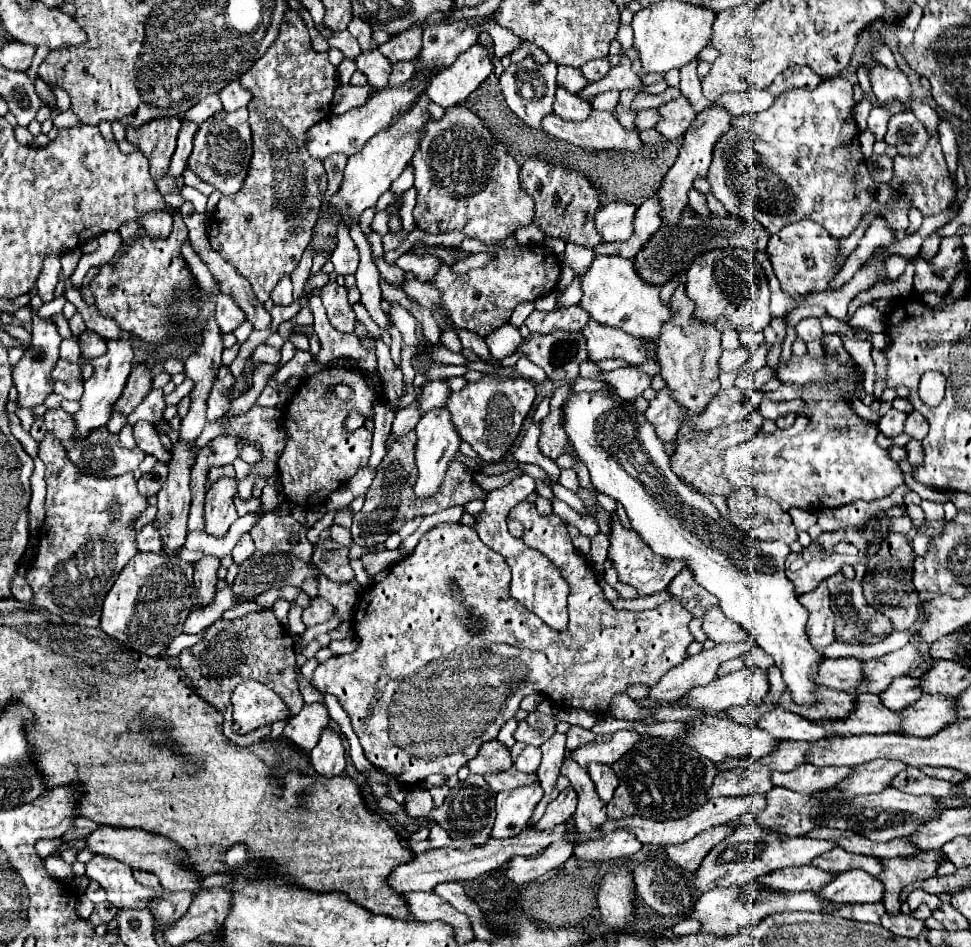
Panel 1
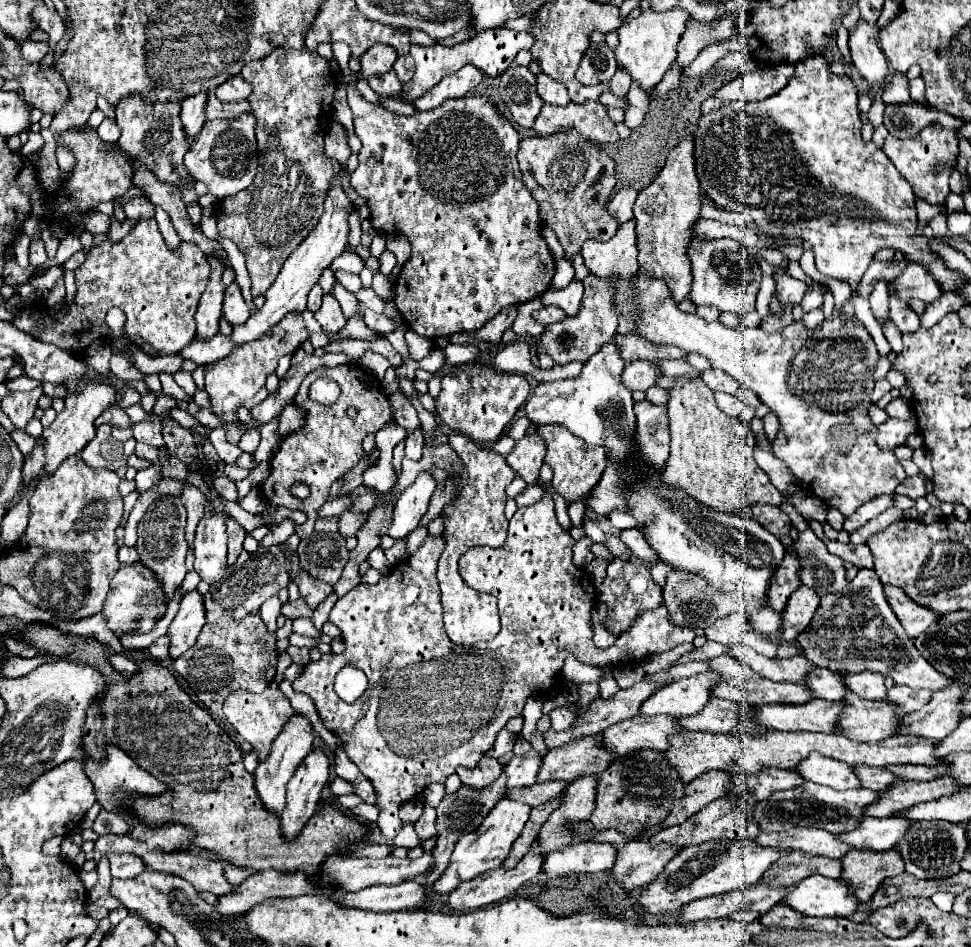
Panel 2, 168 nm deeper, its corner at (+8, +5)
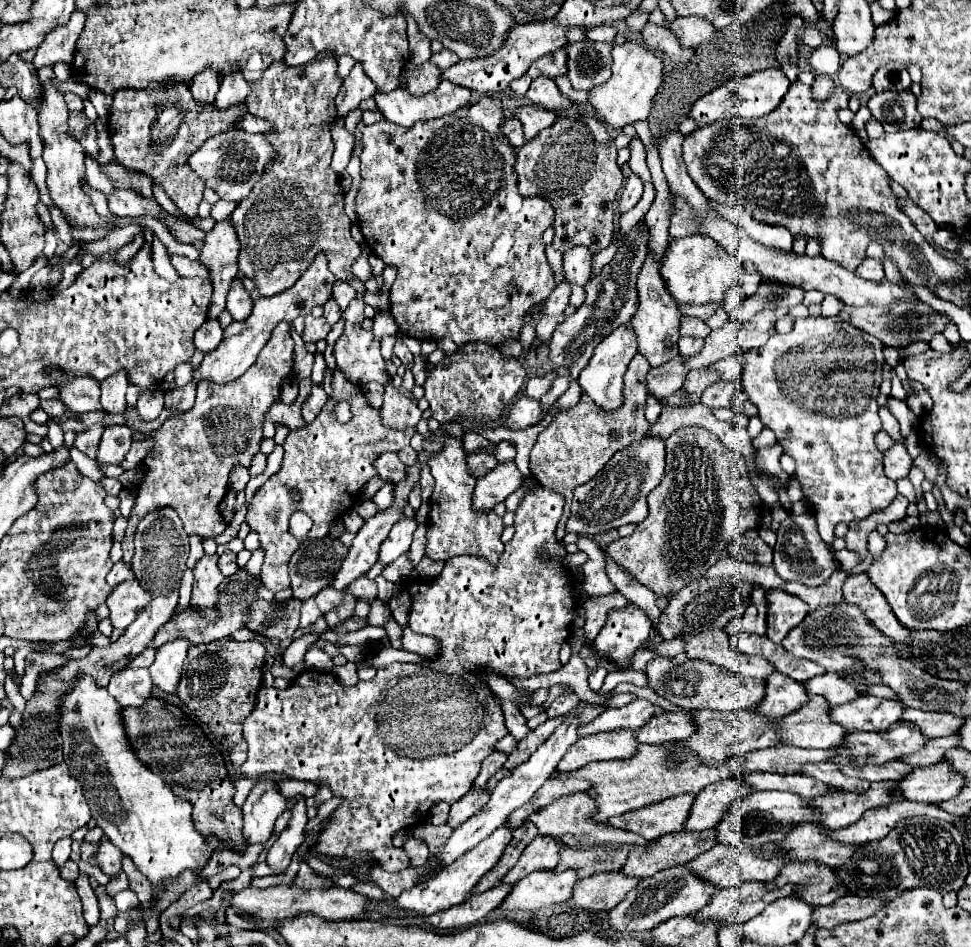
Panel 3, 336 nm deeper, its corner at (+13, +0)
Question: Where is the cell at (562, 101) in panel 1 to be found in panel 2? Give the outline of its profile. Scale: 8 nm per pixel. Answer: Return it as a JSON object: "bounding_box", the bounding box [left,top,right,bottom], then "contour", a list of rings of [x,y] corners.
{"bounding_box":[536,74,570,106],"contour":[[[538,74],[536,80],[538,80],[538,94],[546,104],[566,106],[570,102],[564,84],[556,82],[554,78],[548,78],[548,74]]]}

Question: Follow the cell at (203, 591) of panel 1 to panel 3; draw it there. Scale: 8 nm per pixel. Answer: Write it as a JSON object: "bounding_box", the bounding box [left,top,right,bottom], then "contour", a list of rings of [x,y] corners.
{"bounding_box":[149,639,187,695],"contour":[[[175,639],[173,643],[167,643],[157,649],[155,663],[149,667],[153,685],[163,691],[165,695],[175,695],[177,685],[181,679],[181,667],[187,655],[187,641],[185,639]]]}

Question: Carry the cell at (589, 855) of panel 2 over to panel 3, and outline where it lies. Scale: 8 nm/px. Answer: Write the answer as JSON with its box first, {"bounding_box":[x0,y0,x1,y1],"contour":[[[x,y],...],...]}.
{"bounding_box":[499,871,577,911],"contour":[[[535,871],[521,879],[499,905],[501,911],[539,911],[543,907],[567,901],[577,883],[575,871]]]}

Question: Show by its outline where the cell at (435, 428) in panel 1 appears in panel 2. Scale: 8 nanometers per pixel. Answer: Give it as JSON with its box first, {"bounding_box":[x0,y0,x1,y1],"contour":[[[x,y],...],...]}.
{"bounding_box":[388,470,436,540],"contour":[[[430,470],[418,472],[412,486],[408,486],[398,496],[398,502],[394,506],[392,526],[388,530],[388,534],[392,538],[396,538],[396,540],[406,538],[420,524],[420,518],[428,510],[430,496],[432,496],[434,488],[436,488],[436,478],[432,476],[432,472]]]}

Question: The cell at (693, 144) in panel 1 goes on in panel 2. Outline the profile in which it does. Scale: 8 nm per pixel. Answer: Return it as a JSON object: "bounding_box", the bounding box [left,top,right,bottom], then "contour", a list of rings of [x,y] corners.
{"bounding_box":[634,136,702,302],"contour":[[[694,136],[684,138],[674,150],[670,150],[662,172],[654,182],[644,188],[634,204],[634,218],[638,222],[638,266],[640,272],[648,272],[654,278],[666,280],[676,302],[684,300],[690,290],[692,274],[686,248],[690,244],[690,228],[700,218],[702,192],[696,176],[694,160]]]}

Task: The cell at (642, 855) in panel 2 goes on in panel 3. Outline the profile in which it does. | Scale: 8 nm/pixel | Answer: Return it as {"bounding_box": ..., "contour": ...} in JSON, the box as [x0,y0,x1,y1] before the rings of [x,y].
{"bounding_box":[567,871,637,911],"contour":[[[623,871],[597,873],[589,879],[581,879],[575,885],[573,897],[567,901],[571,909],[581,911],[609,911],[613,909],[631,889],[637,887],[637,879],[629,879]]]}

